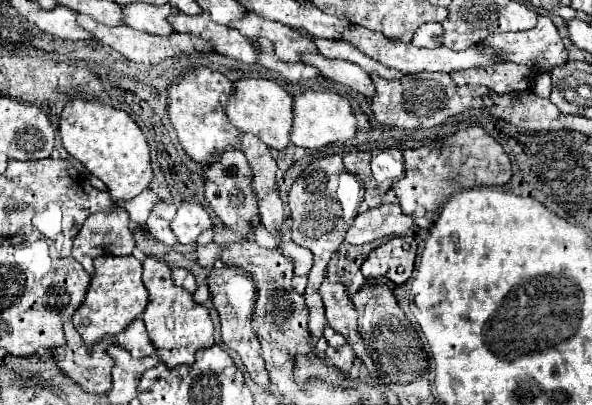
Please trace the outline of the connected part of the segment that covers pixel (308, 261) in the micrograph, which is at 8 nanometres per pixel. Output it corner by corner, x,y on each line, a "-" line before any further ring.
286,241
278,245
282,249
282,253
286,253
286,257
294,259
294,273
296,275
308,275
310,267
312,267
312,253
308,249
302,249
300,245
296,245
294,241

